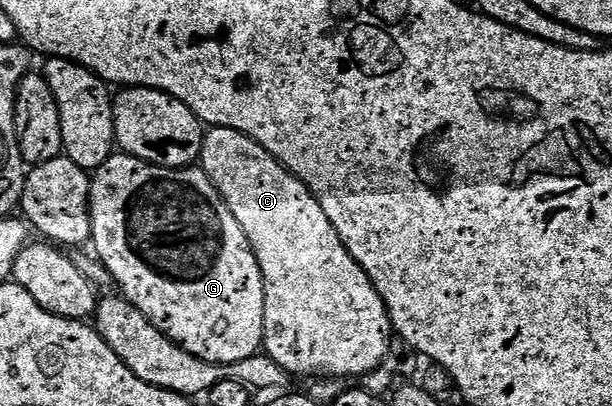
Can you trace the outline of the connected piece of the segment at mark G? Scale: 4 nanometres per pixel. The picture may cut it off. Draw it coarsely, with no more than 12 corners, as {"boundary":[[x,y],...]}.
{"boundary":[[114,152],[90,237],[114,286],[217,366],[264,346],[264,280],[201,168]]}

